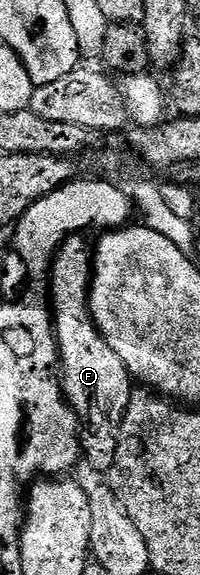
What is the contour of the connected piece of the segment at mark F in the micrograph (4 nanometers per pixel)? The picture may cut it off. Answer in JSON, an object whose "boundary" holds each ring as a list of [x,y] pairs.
{"boundary":[[[83,233],[64,238],[53,255],[50,267],[52,302],[50,309],[56,327],[56,345],[59,361],[64,366],[62,389],[69,406],[76,413],[80,449],[94,469],[107,472],[114,464],[118,448],[120,426],[130,404],[134,389],[132,373],[122,364],[118,352],[110,348],[100,336],[92,320],[88,296],[92,288],[92,255],[90,242]]]}

